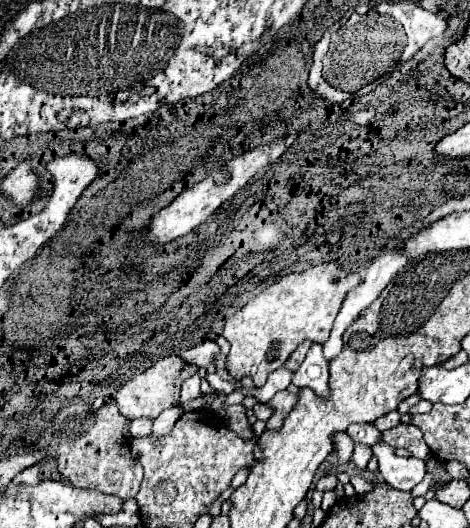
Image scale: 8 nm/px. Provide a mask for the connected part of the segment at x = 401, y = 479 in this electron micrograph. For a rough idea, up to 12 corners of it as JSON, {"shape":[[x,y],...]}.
{"shape":[[373,444],[383,480],[409,492],[425,478],[425,462]]}

